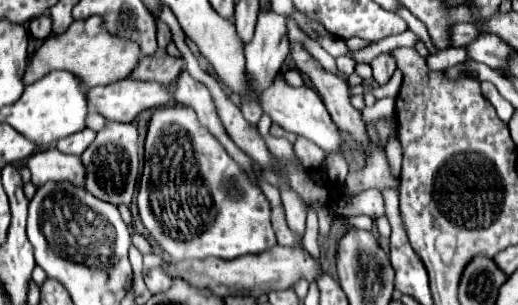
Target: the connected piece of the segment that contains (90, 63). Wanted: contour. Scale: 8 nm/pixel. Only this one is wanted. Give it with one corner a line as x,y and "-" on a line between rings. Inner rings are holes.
92,16
88,20
72,22
64,34
52,34
32,56
22,76
22,82
32,84
52,70
68,70
70,74
78,76
86,88
92,88
92,86
110,84
128,78
128,74
138,64
138,58
140,52
136,42
108,34
108,30
102,28
102,18

